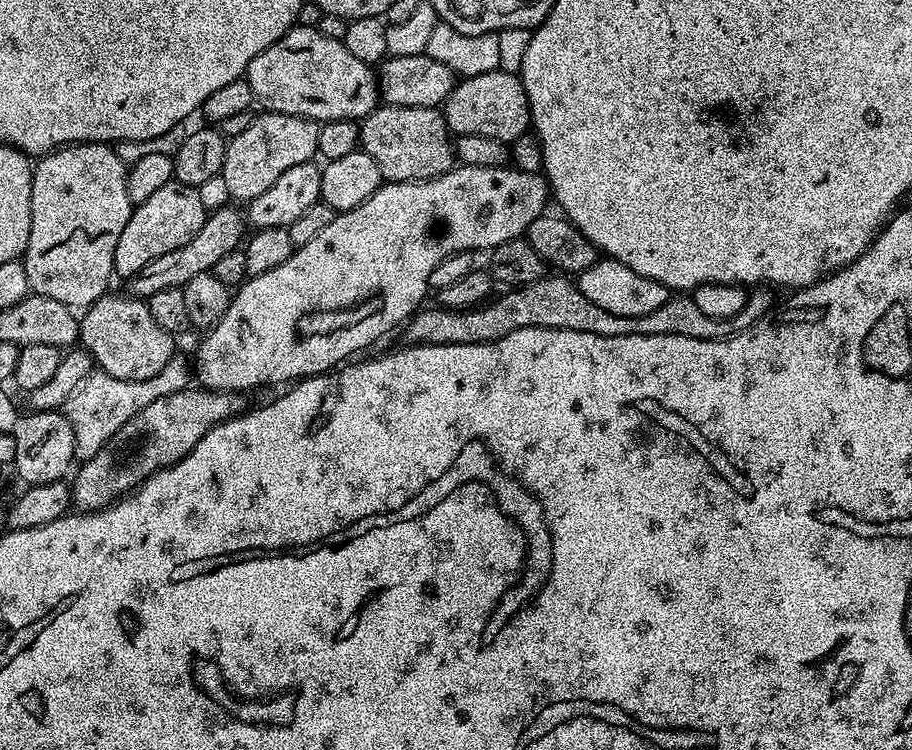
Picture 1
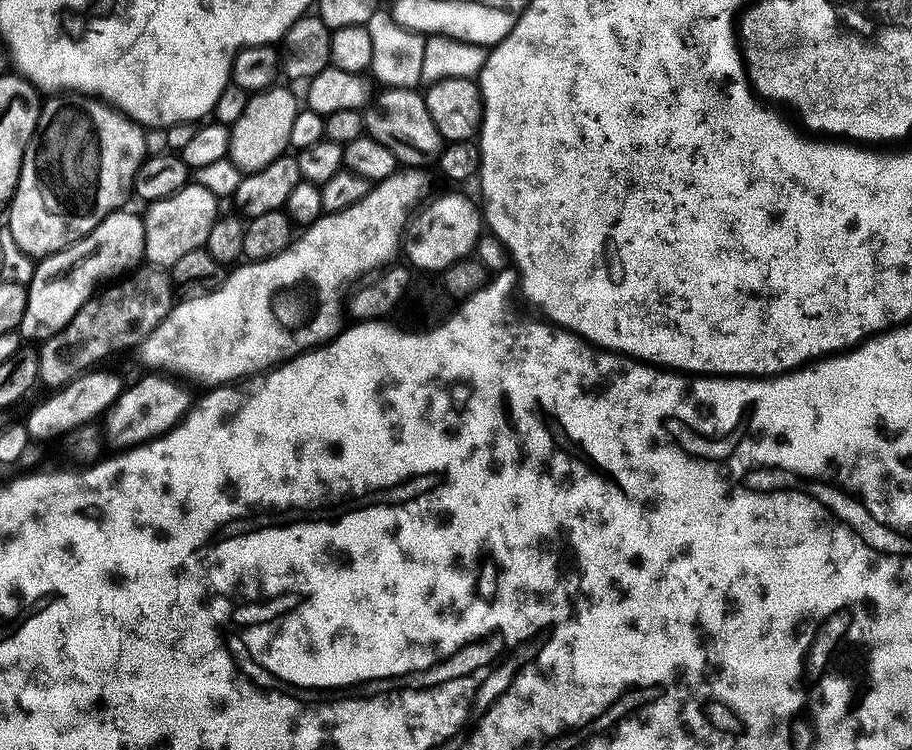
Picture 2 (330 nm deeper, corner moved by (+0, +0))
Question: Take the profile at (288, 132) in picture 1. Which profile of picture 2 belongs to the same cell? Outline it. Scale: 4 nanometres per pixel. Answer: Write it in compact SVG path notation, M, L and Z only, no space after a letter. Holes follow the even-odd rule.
M280 87L265 88L263 92L249 95L242 118L230 125L227 159L232 160L241 173L262 170L289 151L298 105L295 94L288 88Z

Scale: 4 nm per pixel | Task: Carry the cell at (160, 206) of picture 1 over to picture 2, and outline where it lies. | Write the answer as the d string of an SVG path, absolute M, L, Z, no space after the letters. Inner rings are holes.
M195 182L185 184L182 190L172 196L151 201L147 205L148 213L142 216L147 263L152 266L171 266L178 262L178 258L182 258L182 254L190 254L190 250L205 247L210 230L218 219L216 204L218 197Z

